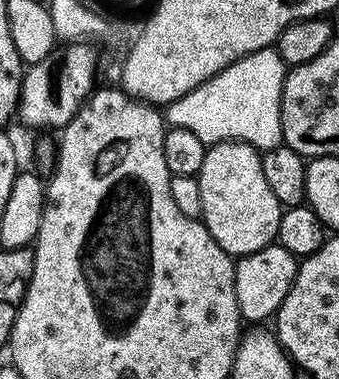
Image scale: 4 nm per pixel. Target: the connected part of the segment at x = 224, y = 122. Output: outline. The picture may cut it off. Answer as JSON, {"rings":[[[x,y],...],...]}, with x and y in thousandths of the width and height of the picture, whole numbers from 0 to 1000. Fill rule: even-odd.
{"rings":[[[776,124],[681,166],[546,256],[493,274],[493,322],[566,346],[605,383],[711,375],[764,398],[823,388],[835,380],[826,251],[847,190],[817,127]]]}

